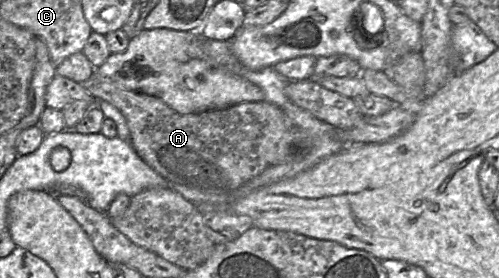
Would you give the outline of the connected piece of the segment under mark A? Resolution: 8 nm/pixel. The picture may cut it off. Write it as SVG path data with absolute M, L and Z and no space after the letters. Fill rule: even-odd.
M96 69L81 85L96 101L108 102L120 110L130 131L131 146L169 185L178 185L202 195L229 197L231 202L231 194L243 184L271 166L301 160L312 148L309 134L296 126L279 107L266 101L243 102L226 108L181 114L157 97L123 88L101 76Z

